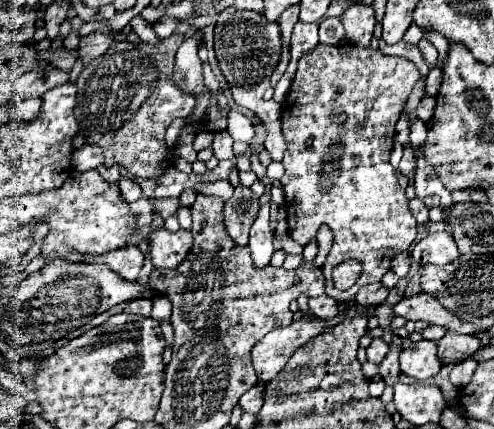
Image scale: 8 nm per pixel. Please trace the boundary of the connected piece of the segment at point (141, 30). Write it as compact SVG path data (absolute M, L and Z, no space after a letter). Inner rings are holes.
M136 16L136 18L130 22L130 26L132 26L132 30L134 30L142 40L148 40L150 44L156 42L156 34L154 34L154 30L152 30L150 24L148 24L146 20L142 20L140 16Z

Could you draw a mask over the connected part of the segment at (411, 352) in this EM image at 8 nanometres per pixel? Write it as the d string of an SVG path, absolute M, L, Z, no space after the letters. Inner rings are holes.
M432 340L414 342L410 348L404 348L400 352L400 370L406 376L426 380L426 378L438 374L440 368L442 368L442 364L436 356L436 342L432 342Z

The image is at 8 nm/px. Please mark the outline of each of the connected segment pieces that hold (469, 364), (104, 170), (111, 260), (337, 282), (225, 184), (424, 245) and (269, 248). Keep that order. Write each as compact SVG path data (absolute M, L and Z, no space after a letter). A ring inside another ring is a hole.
M466 358L466 360L462 360L462 362L456 362L456 364L452 366L452 372L450 372L450 382L452 382L454 386L458 386L458 388L466 386L466 384L470 382L476 366L478 366L478 362L476 362L474 358Z
M100 164L100 168L96 168L100 172L100 176L104 176L108 182L118 182L120 178L120 168L116 168L116 164L112 166L106 166L106 164Z
M124 246L102 256L88 256L88 262L104 262L118 276L124 276L126 280L136 280L144 262L144 254L138 250L138 246Z
M346 260L346 262L342 262L342 264L334 270L334 274L332 274L334 286L336 286L338 290L350 288L350 286L356 282L356 278L360 276L360 270L362 270L362 266L360 266L360 262L356 262L356 260Z
M217 180L209 183L198 183L195 185L195 190L198 194L217 196L227 202L233 195L234 187L228 180Z
M446 230L438 232L438 234L428 234L426 238L422 238L418 244L414 244L410 254L420 266L424 266L424 264L444 266L460 256L460 252L452 240L452 234Z
M268 204L260 208L252 228L250 228L250 252L252 252L252 260L254 264L260 268L260 266L266 266L270 262L270 256L274 252L274 232L268 224Z

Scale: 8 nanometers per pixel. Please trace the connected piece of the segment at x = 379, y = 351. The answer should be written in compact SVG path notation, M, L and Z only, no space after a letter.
M372 338L370 346L366 348L366 356L368 356L368 362L374 362L374 364L380 364L382 358L386 356L388 352L388 344L382 340L382 338Z

